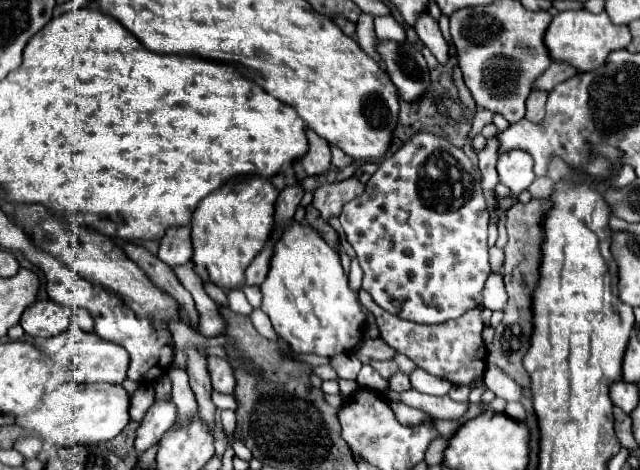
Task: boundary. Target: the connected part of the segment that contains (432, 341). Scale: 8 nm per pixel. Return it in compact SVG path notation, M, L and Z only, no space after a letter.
M359 291L359 301L375 315L381 339L393 347L397 353L407 355L411 361L415 361L421 369L427 373L447 379L453 385L465 385L465 387L485 387L483 373L485 373L485 343L481 339L483 321L479 317L479 309L469 309L459 319L445 321L441 325L421 325L415 321L399 319L385 309L381 309L367 291Z

